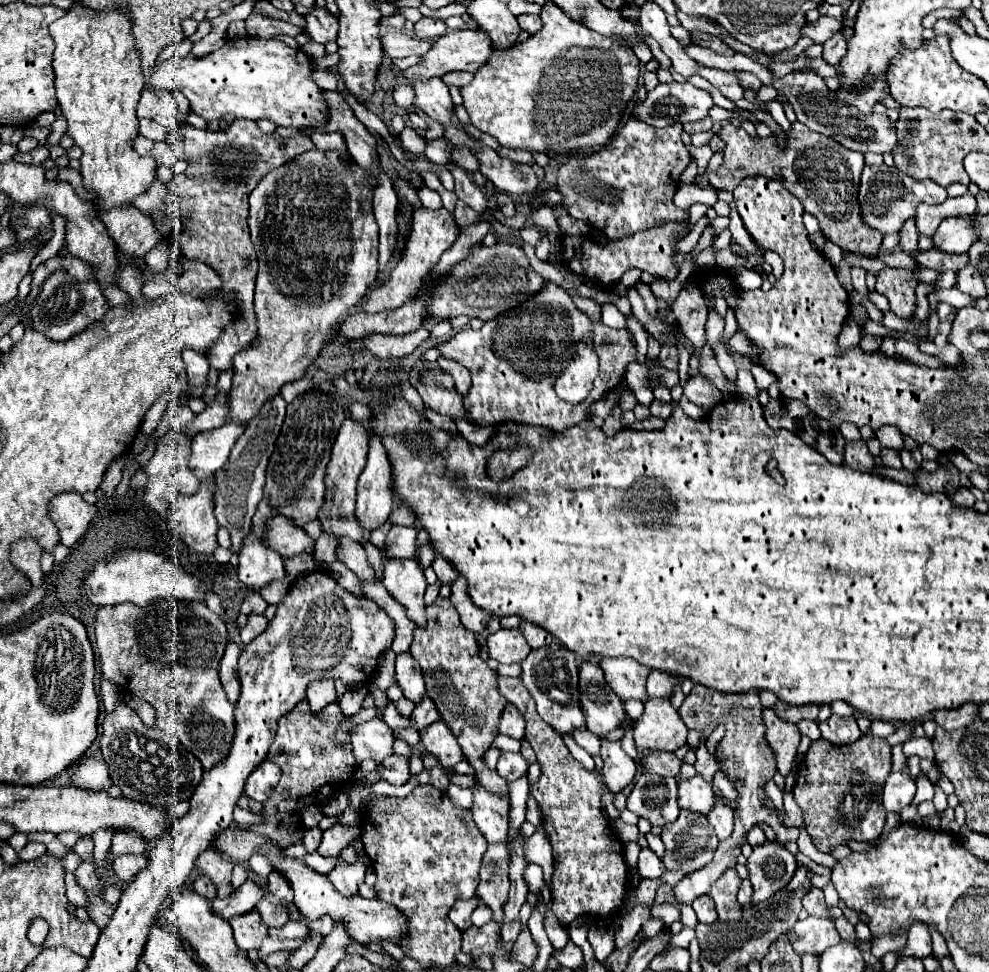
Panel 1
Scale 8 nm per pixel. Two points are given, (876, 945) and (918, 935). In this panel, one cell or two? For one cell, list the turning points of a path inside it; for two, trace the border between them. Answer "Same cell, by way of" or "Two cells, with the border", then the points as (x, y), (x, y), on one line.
Two cells, with the border (896, 952), (902, 950), (902, 947), (905, 946), (908, 938), (907, 932)

